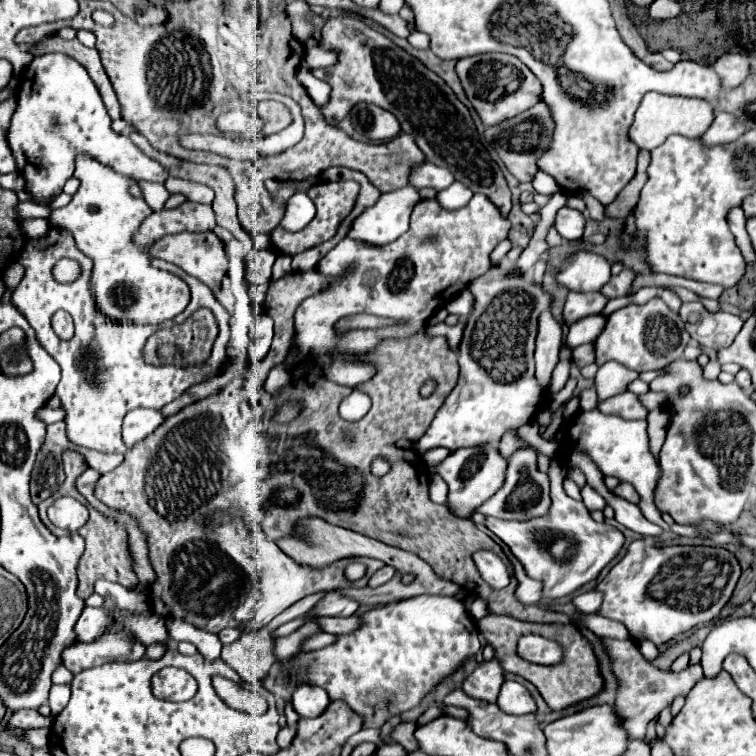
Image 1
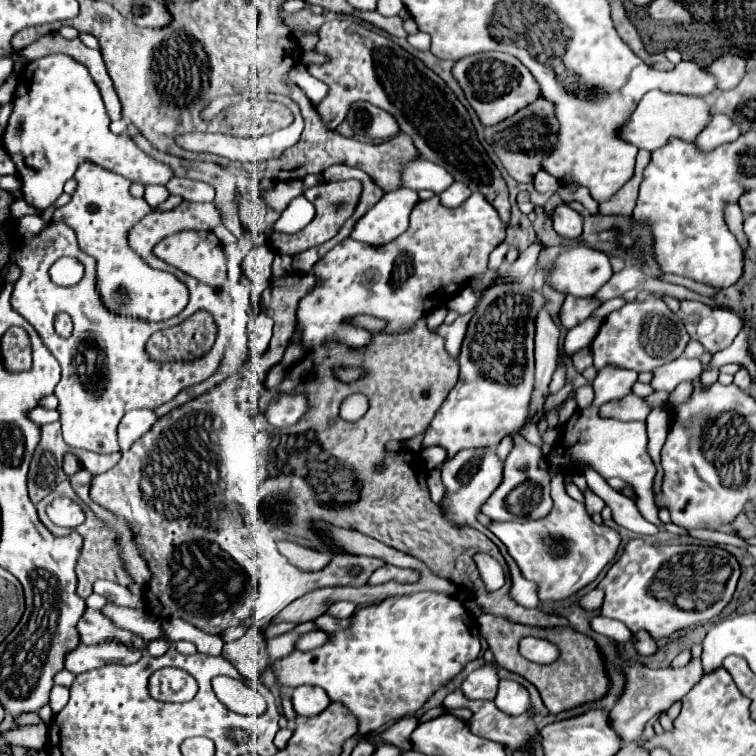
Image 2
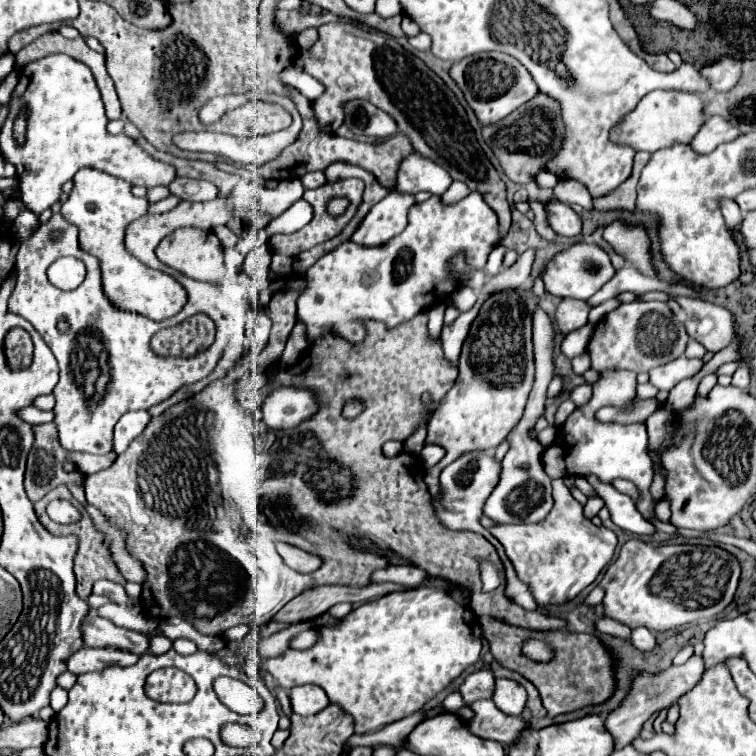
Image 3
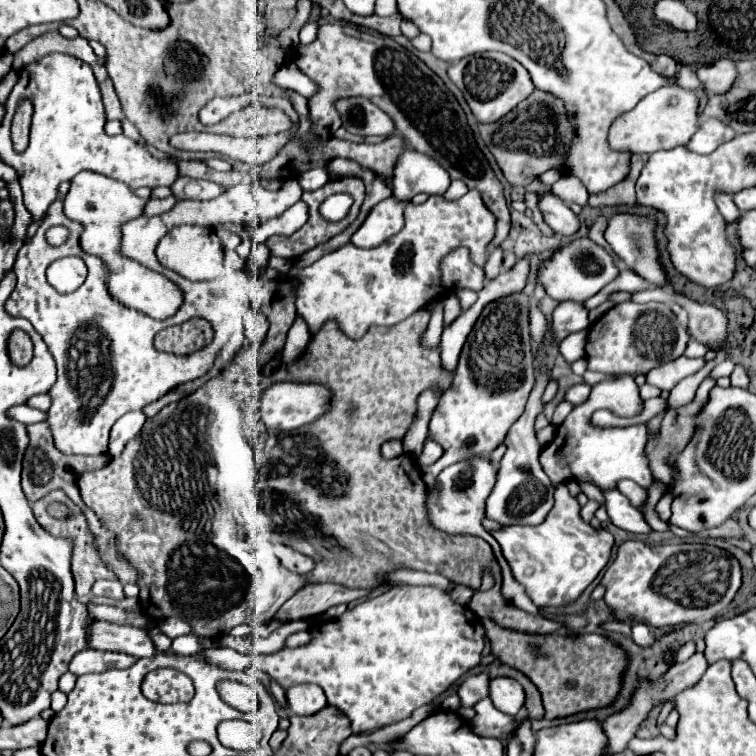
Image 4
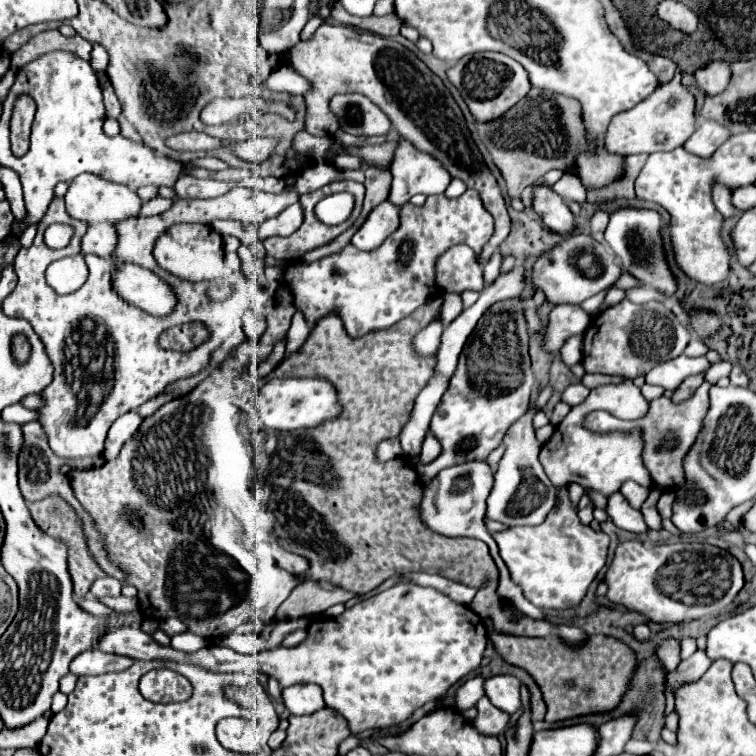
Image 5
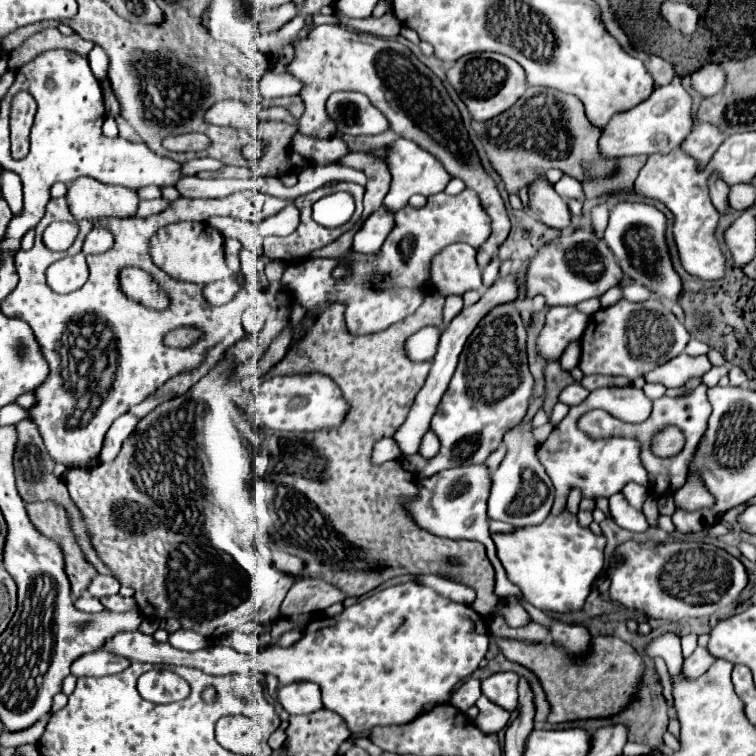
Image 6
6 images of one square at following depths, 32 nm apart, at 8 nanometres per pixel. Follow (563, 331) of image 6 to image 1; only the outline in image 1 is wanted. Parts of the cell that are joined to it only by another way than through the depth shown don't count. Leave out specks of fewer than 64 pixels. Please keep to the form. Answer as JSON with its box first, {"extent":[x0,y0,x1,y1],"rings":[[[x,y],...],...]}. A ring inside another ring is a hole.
{"extent":[564,292,608,324],"rings":[[[570,292],[564,306],[564,320],[572,324],[588,314],[602,312],[606,304],[608,296],[604,296],[602,292]]]}

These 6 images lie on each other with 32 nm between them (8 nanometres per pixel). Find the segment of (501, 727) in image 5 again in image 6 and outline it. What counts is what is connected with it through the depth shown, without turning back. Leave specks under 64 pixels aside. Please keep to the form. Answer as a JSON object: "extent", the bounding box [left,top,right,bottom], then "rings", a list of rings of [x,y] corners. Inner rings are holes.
{"extent":[474,696,508,734],"rings":[[[482,696],[478,702],[478,718],[474,720],[474,724],[486,732],[486,734],[496,734],[500,730],[504,730],[508,726],[508,712],[504,712],[504,708],[492,704],[486,696]]]}

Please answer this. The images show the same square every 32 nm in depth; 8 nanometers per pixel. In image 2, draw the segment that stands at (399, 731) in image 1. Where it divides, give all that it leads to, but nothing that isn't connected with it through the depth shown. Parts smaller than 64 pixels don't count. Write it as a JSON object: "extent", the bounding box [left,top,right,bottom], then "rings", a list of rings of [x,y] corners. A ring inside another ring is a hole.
{"extent":[372,718,418,750],"rings":[[[402,718],[394,726],[390,726],[386,732],[378,734],[376,740],[372,740],[372,742],[374,744],[378,744],[378,742],[390,742],[390,744],[396,744],[398,748],[402,748],[402,750],[412,750],[410,734],[414,732],[416,724],[418,724],[416,718]]]}

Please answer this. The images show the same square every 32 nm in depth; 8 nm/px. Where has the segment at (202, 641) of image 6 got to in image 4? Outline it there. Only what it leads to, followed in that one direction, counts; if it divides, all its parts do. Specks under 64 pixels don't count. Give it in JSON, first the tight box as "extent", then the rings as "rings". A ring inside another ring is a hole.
{"extent":[172,636,200,656],"rings":[[[180,636],[172,642],[172,650],[176,654],[184,654],[184,656],[190,656],[190,654],[196,654],[200,650],[200,646],[196,644],[196,640],[192,640],[192,636]]]}

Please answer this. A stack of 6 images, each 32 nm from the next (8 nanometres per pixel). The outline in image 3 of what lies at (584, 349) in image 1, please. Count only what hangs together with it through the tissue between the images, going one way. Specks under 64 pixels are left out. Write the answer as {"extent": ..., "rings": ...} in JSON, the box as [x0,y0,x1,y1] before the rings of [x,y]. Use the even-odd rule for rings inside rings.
{"extent":[572,351,591,375],"rings":[[[587,351],[582,356],[578,356],[572,360],[573,371],[578,375],[583,375],[590,368],[591,360]]]}

